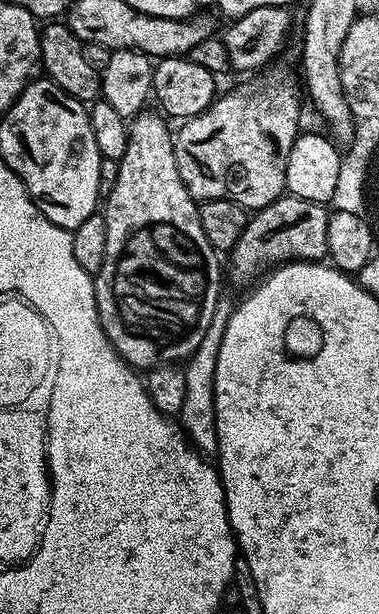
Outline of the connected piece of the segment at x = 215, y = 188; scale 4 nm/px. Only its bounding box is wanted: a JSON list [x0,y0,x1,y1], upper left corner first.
[173,67,303,210]

